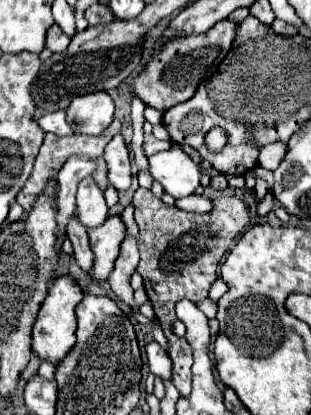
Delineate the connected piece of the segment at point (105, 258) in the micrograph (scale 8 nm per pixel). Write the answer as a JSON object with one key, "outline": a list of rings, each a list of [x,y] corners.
{"outline":[[[110,215],[102,227],[88,229],[90,247],[94,253],[94,267],[90,277],[96,281],[106,281],[112,273],[114,261],[120,251],[120,243],[124,241],[126,225],[122,223],[120,215]]]}

